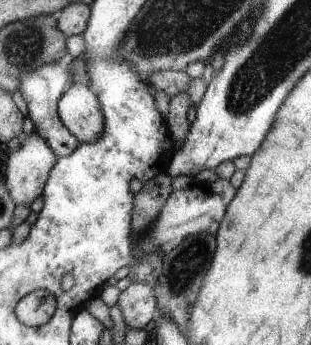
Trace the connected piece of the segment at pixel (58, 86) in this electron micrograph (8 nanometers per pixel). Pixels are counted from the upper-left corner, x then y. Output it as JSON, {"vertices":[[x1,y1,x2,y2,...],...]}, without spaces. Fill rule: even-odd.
{"vertices":[[66,57,56,63,41,65,37,70,25,72,21,75,21,83,17,87,27,101,29,117,36,124,37,134,46,140,46,143,53,148,58,158,74,153,74,150,81,144,78,138,74,137,71,131,62,123,57,110,58,102,62,94,72,84,74,76,73,59],[69,60,72,61,72,65,70,65]]}

